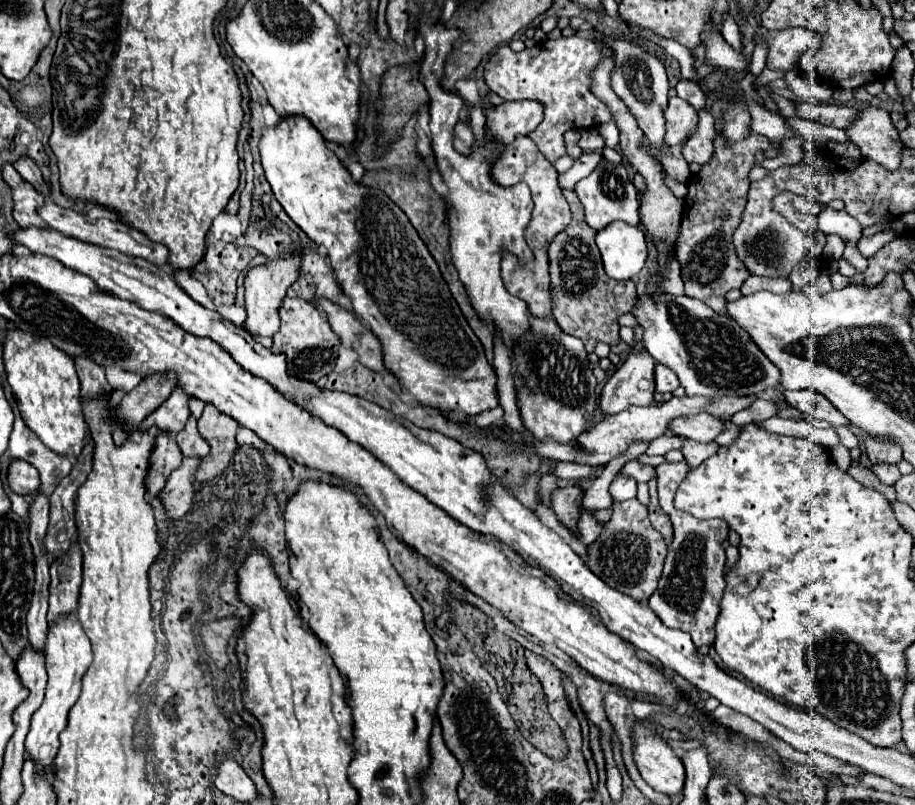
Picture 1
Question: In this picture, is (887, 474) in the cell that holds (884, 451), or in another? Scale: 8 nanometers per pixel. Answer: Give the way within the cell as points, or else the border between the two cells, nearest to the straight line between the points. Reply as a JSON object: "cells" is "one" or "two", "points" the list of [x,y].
{"cells":"two","points":[[872,465],[877,465],[880,463],[897,465]]}

